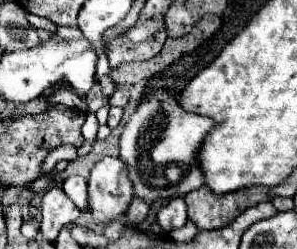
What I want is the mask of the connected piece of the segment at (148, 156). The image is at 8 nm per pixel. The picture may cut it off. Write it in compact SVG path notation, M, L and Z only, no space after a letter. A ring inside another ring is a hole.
M155 89L145 99L137 103L137 109L129 117L127 125L121 133L121 153L119 157L129 167L129 177L135 187L135 195L143 197L145 201L153 203L155 199L173 197L173 195L187 195L193 189L199 189L205 185L205 175L199 167L199 149L209 135L209 131L215 127L215 121L205 115L189 113L179 105L179 99L173 91L167 89ZM143 163L153 163L153 167L165 167L165 165L179 165L187 167L185 177L177 185L169 187L153 187L149 185L149 179L145 177Z

